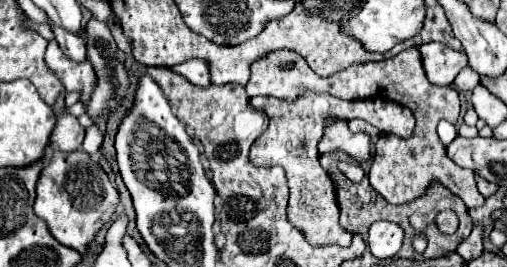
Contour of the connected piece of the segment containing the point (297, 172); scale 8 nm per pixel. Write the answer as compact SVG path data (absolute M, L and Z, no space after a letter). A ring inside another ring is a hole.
M303 91L295 101L277 99L277 97L253 97L249 103L255 109L261 109L269 117L269 129L257 139L257 145L251 147L249 161L255 167L273 167L279 165L285 169L285 177L289 183L289 205L287 205L287 219L301 227L307 241L315 247L325 245L339 245L349 247L352 243L352 234L339 225L339 205L335 199L333 181L325 173L319 163L317 143L323 135L323 119L337 117L343 121L349 119L363 119L375 125L381 133L393 133L397 137L411 137L415 129L413 113L389 99L365 99L365 101L345 101L333 97L329 93L319 91Z

